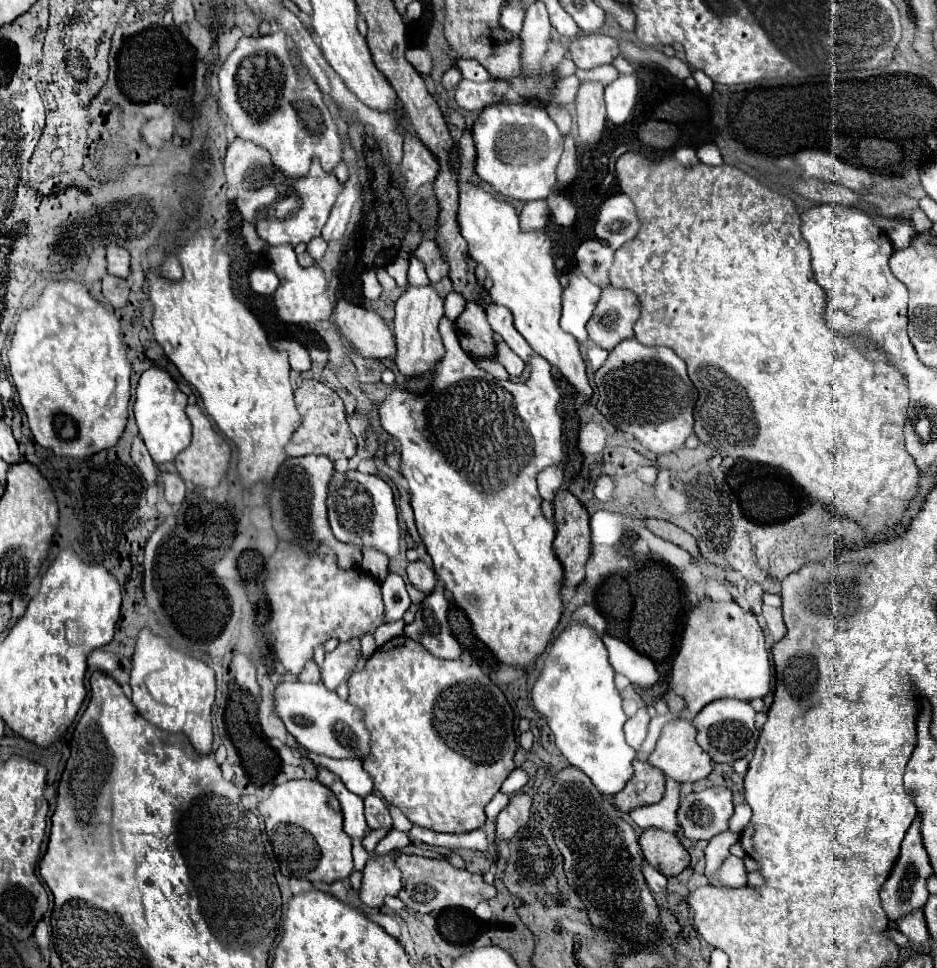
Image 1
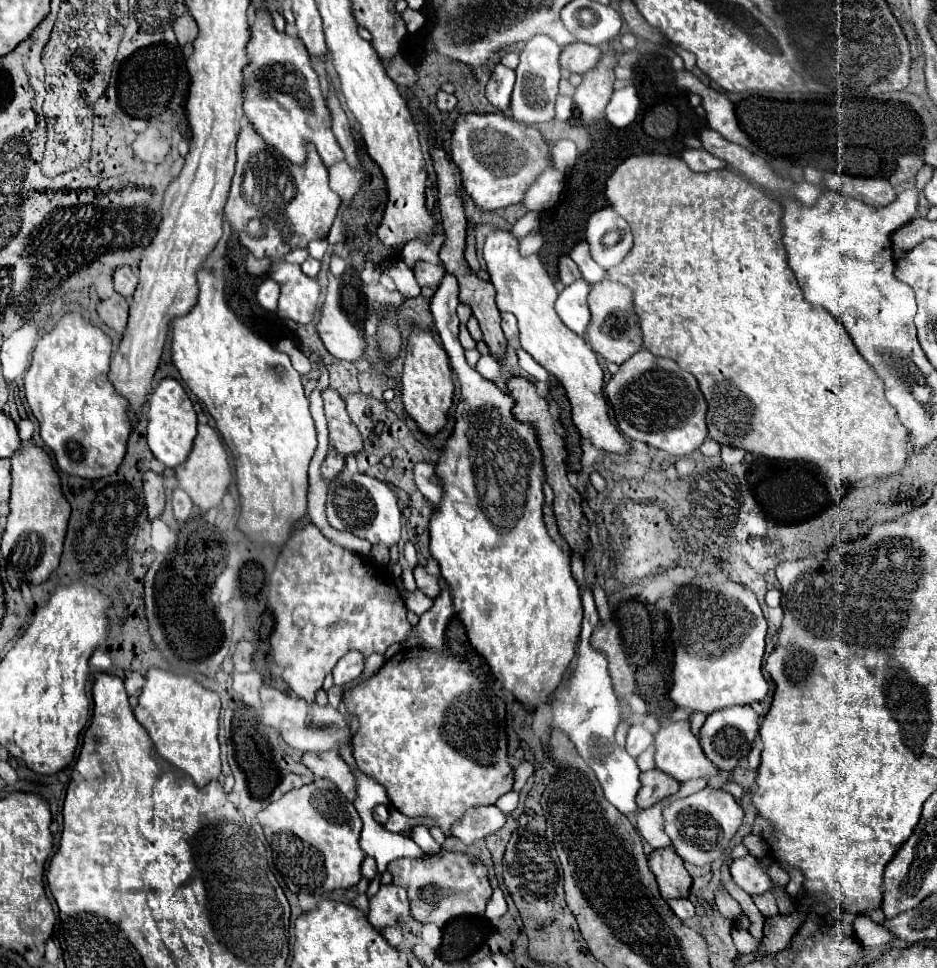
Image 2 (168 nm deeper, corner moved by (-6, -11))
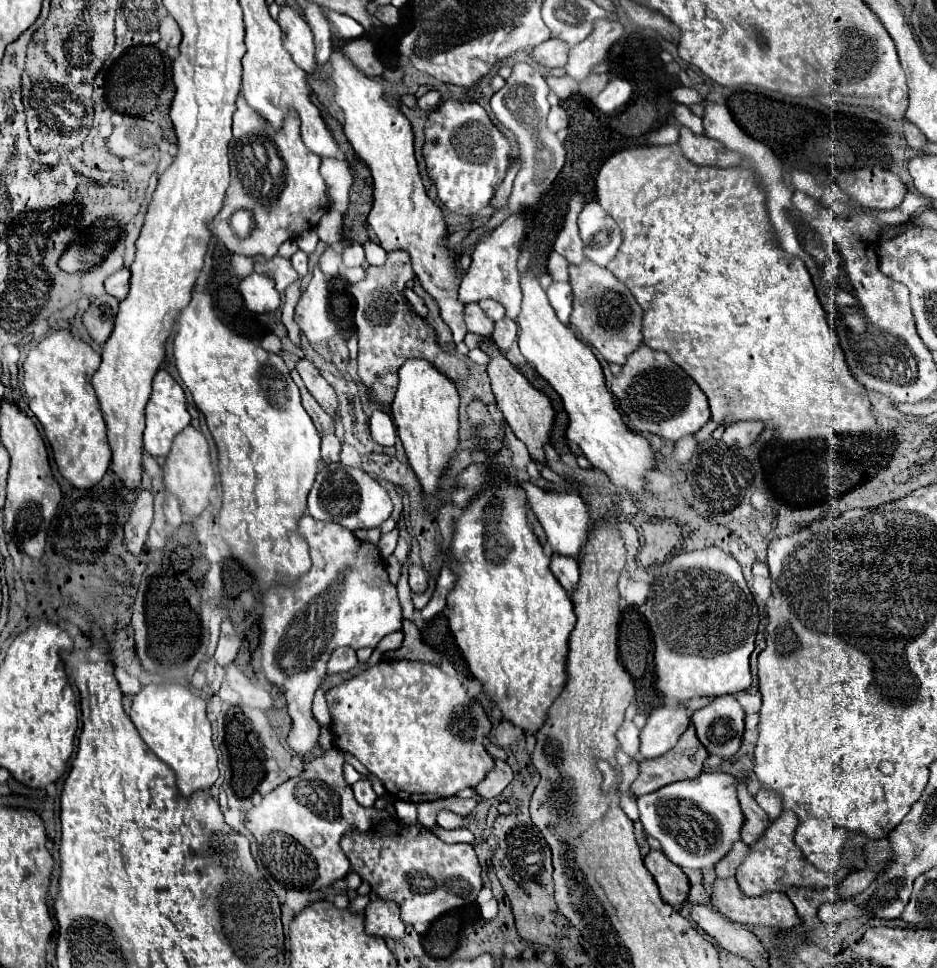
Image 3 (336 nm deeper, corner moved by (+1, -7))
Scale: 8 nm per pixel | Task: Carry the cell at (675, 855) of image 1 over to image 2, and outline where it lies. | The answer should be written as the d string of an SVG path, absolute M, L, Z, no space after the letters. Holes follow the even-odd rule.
M672 847L654 849L650 855L650 869L656 875L664 899L686 899L690 895L692 877Z

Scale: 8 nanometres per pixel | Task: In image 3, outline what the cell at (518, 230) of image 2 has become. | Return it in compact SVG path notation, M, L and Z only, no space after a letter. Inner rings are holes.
M511 215L501 223L487 239L483 239L471 257L471 267L467 269L461 285L459 285L459 301L463 305L477 303L481 299L495 299L499 301L509 319L517 319L521 309L521 289L519 289L519 271L517 271L517 257L519 245L525 231L525 219L521 215Z

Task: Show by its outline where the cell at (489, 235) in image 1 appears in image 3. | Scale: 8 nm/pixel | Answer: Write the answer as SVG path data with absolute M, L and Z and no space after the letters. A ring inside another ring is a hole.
M521 273L521 291L523 301L517 317L517 343L523 357L529 359L539 375L547 379L549 385L561 395L563 407L569 415L569 427L565 431L567 439L577 443L593 467L605 471L615 485L627 487L635 493L643 491L645 473L655 465L649 441L625 427L621 413L615 407L615 399L605 385L605 375L599 361L593 351L557 319L553 307L549 305L547 293L541 289L533 273Z

